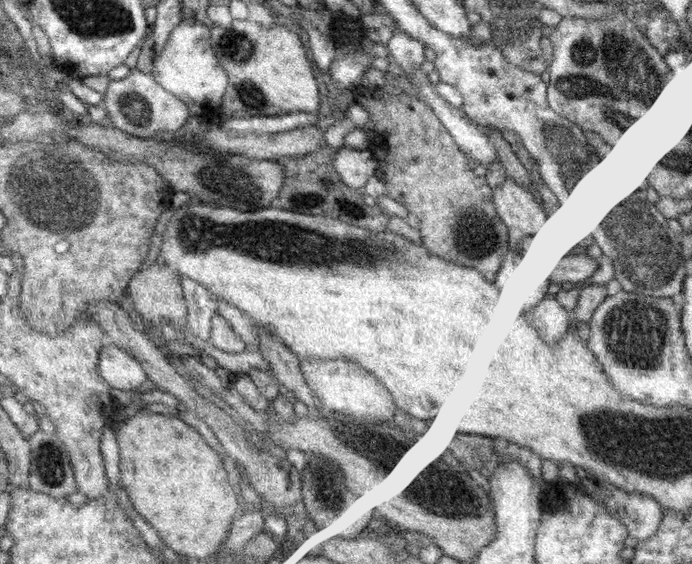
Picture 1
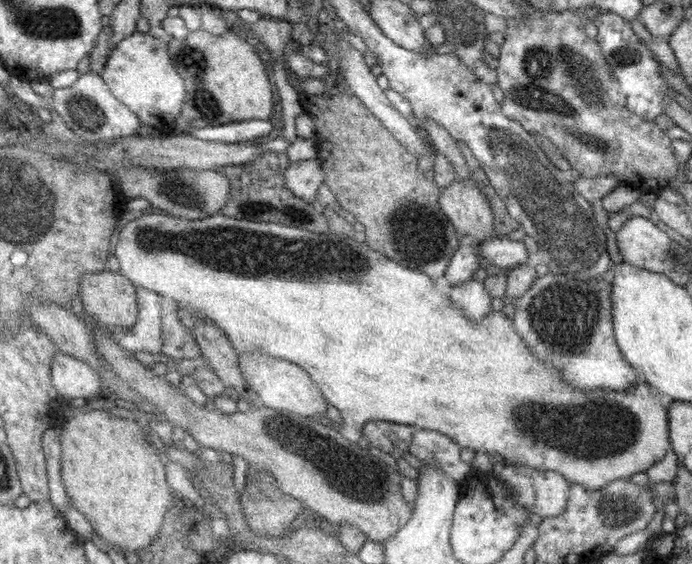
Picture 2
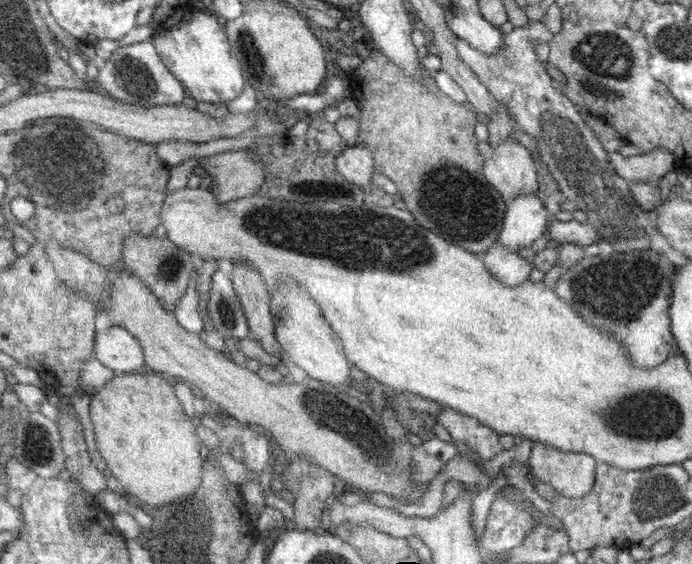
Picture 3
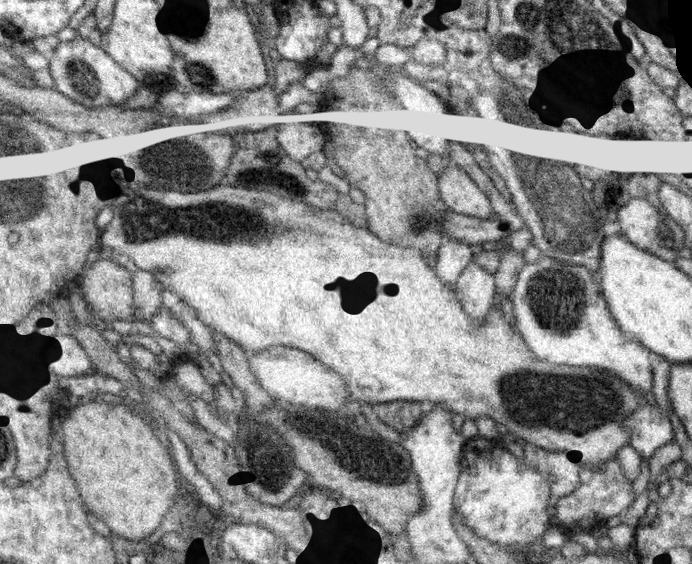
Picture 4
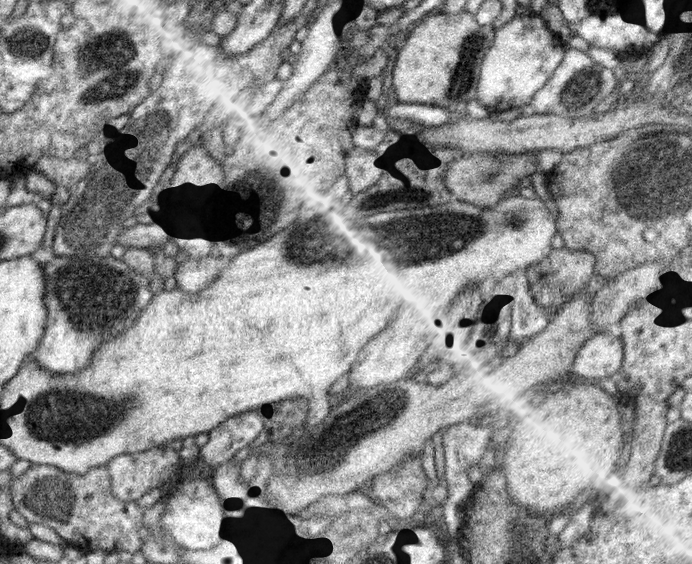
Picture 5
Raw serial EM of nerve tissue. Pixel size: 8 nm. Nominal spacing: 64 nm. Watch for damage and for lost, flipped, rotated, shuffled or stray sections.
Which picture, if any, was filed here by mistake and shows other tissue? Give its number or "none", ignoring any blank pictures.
none

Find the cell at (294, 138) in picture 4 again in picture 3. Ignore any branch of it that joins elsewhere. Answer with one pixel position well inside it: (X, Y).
(357, 164)

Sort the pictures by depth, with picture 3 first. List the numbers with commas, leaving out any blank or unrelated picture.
3, 5, 2, 1, 4

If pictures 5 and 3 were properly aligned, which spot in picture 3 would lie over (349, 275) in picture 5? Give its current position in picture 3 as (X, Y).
(358, 274)

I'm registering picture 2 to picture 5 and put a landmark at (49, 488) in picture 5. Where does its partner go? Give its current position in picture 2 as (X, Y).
(621, 501)

